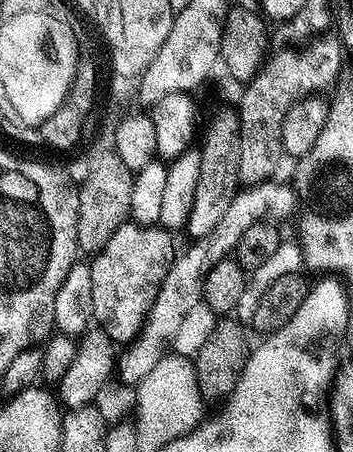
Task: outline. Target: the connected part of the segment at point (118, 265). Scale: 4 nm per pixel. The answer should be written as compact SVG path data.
M128 221L109 237L109 245L90 260L93 319L115 344L130 343L143 328L167 270L175 262L177 246L171 239L174 239L172 232L158 225L142 227L137 222Z

